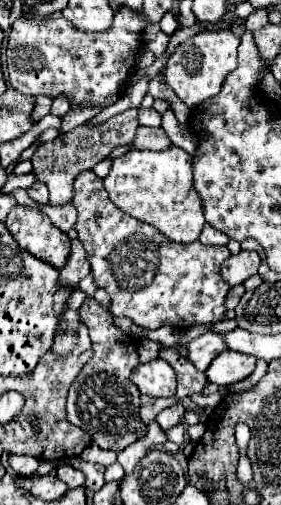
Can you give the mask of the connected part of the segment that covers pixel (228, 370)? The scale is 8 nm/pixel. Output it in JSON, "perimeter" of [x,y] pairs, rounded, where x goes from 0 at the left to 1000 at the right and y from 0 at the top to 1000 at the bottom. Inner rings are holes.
{"perimeter":[[[808,691],[758,711],[758,719],[744,723],[744,731],[730,739],[751,758],[801,766],[801,762],[829,762],[829,758],[886,747],[907,731],[907,715],[915,711],[900,711],[900,703],[872,703],[872,699]]]}

